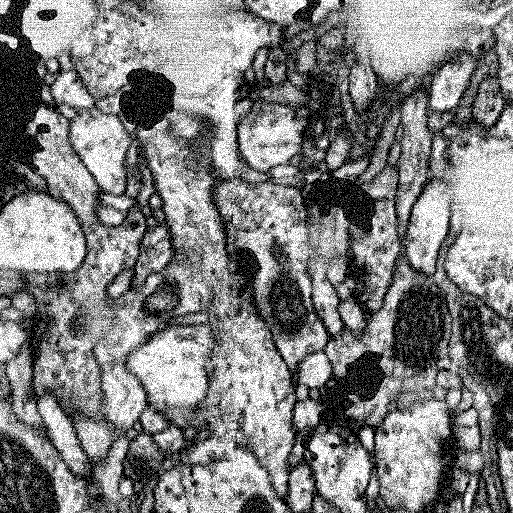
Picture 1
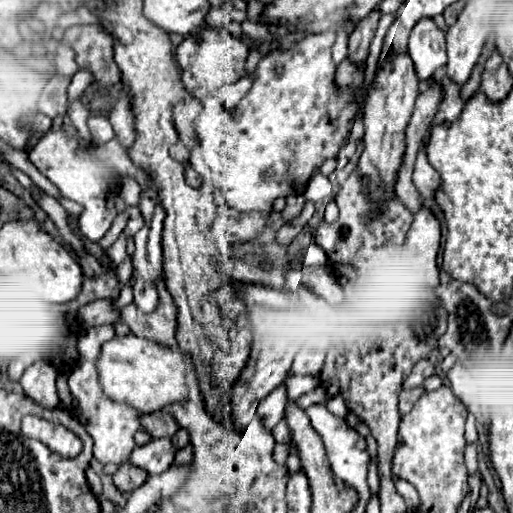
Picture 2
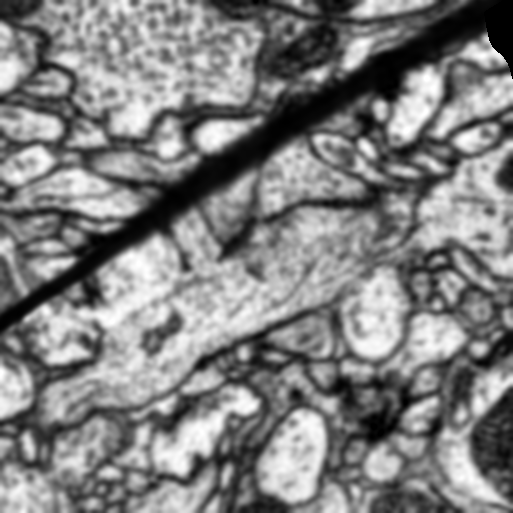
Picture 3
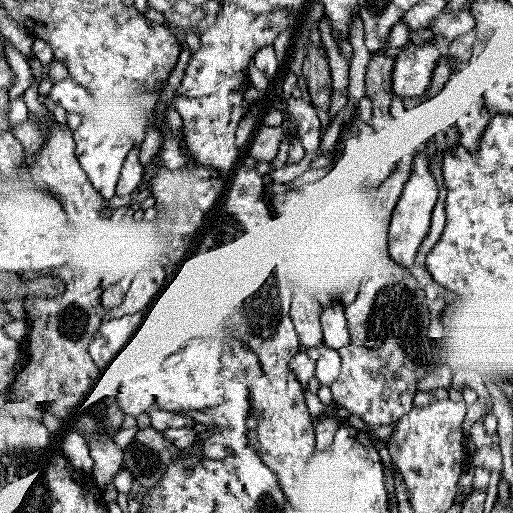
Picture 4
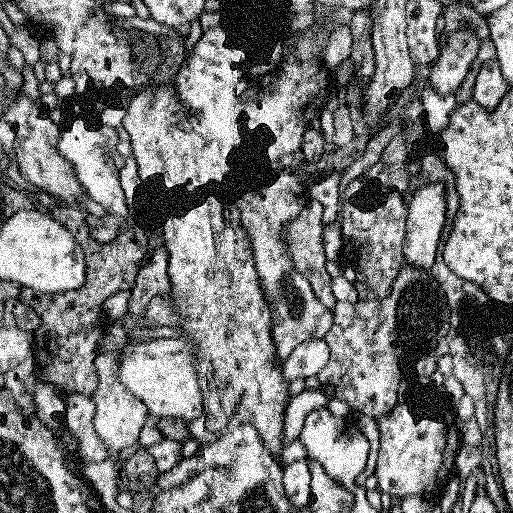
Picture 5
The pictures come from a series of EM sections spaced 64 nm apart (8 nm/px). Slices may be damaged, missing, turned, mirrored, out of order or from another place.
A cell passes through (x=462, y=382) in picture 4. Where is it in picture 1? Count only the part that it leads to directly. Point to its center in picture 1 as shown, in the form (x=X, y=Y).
(x=448, y=380)

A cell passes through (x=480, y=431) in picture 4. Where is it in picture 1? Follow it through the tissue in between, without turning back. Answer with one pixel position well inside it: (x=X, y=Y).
(x=466, y=438)

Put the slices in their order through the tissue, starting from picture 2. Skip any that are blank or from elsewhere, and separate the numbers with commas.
2, 3, 5, 1, 4

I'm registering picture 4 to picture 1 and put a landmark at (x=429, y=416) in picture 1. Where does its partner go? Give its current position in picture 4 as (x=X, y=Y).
(x=445, y=420)

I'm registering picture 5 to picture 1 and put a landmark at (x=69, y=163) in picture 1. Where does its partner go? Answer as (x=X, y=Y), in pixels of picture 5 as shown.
(x=68, y=176)

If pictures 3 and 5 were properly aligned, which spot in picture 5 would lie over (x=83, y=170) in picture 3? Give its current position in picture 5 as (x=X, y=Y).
(x=408, y=91)

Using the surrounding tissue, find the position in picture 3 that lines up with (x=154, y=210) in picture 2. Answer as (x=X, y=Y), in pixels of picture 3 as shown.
(x=215, y=351)

